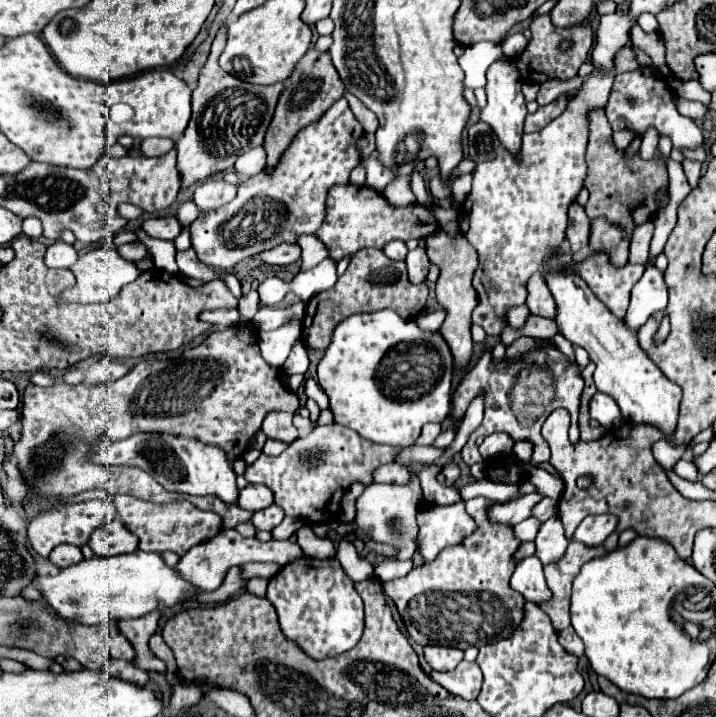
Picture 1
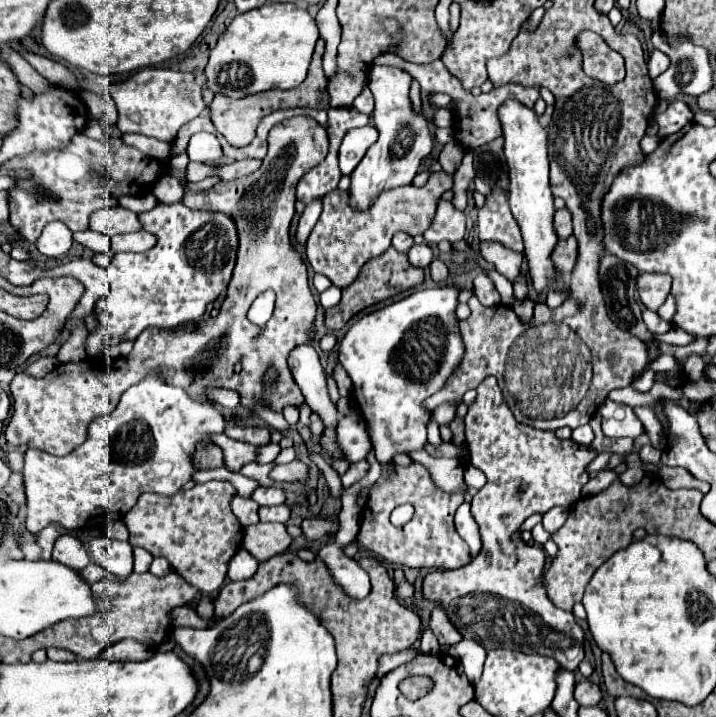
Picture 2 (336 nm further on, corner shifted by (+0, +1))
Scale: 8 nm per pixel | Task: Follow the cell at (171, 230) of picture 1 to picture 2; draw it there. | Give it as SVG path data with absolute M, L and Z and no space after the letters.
M108 206L108 208L96 210L90 216L90 230L96 230L96 232L112 238L116 234L140 232L142 224L140 224L136 212L122 208L122 206Z

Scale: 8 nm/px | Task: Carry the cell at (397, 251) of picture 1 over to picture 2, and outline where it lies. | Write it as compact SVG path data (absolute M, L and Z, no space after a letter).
M398 232L398 234L394 234L394 238L392 238L392 246L394 246L398 252L402 252L402 254L406 254L412 244L414 244L414 242L412 242L412 236L408 236L408 234L404 234L404 232Z

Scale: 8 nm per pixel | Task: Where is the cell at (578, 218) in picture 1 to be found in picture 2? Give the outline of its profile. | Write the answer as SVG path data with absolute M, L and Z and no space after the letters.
M562 208L562 210L556 212L556 216L554 216L554 228L556 228L558 238L568 238L572 234L572 216L568 214L566 208Z

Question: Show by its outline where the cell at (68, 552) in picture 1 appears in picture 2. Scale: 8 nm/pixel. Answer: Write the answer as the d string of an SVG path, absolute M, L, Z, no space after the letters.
M60 536L54 544L52 558L56 562L72 566L74 570L82 570L90 564L90 558L88 558L88 552L86 552L84 544L74 536Z

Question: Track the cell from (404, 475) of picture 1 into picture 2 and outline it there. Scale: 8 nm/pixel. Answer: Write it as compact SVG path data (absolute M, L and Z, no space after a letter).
M360 460L360 462L350 464L348 472L342 476L342 484L344 484L344 488L350 488L352 484L360 482L360 480L368 474L368 470L370 470L370 464L368 464L366 460Z

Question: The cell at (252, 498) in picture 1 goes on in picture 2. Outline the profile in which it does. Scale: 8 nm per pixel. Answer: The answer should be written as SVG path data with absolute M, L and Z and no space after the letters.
M258 486L252 496L250 496L258 506L278 506L278 504L284 504L286 500L286 494L284 490L278 490L278 488L262 488Z

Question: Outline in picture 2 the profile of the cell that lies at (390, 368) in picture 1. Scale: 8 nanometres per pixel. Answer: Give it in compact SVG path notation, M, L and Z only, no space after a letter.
M454 286L418 290L400 302L362 316L350 326L340 342L338 360L352 380L350 400L356 402L358 412L368 424L370 440L378 460L392 460L396 454L410 454L426 446L426 430L432 422L432 412L424 408L424 400L446 386L448 378L458 370L464 358L464 342L454 312L456 304L458 288Z

